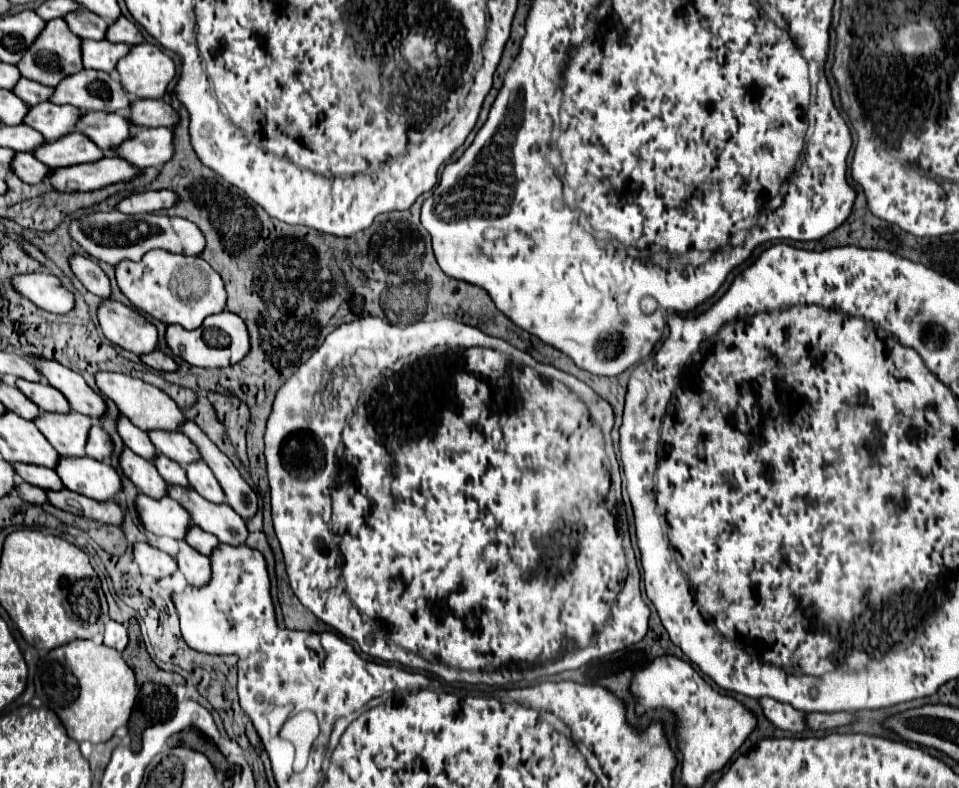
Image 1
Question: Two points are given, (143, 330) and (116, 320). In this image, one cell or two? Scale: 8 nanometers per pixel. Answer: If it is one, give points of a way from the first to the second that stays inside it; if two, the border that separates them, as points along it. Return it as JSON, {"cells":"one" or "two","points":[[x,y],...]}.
{"cells":"one","points":[[129,321]]}

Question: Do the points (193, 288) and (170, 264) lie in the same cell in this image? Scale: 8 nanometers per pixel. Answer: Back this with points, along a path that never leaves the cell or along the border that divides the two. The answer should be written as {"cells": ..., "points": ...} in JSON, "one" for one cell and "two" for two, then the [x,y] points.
{"cells":"one","points":[[182,276]]}

